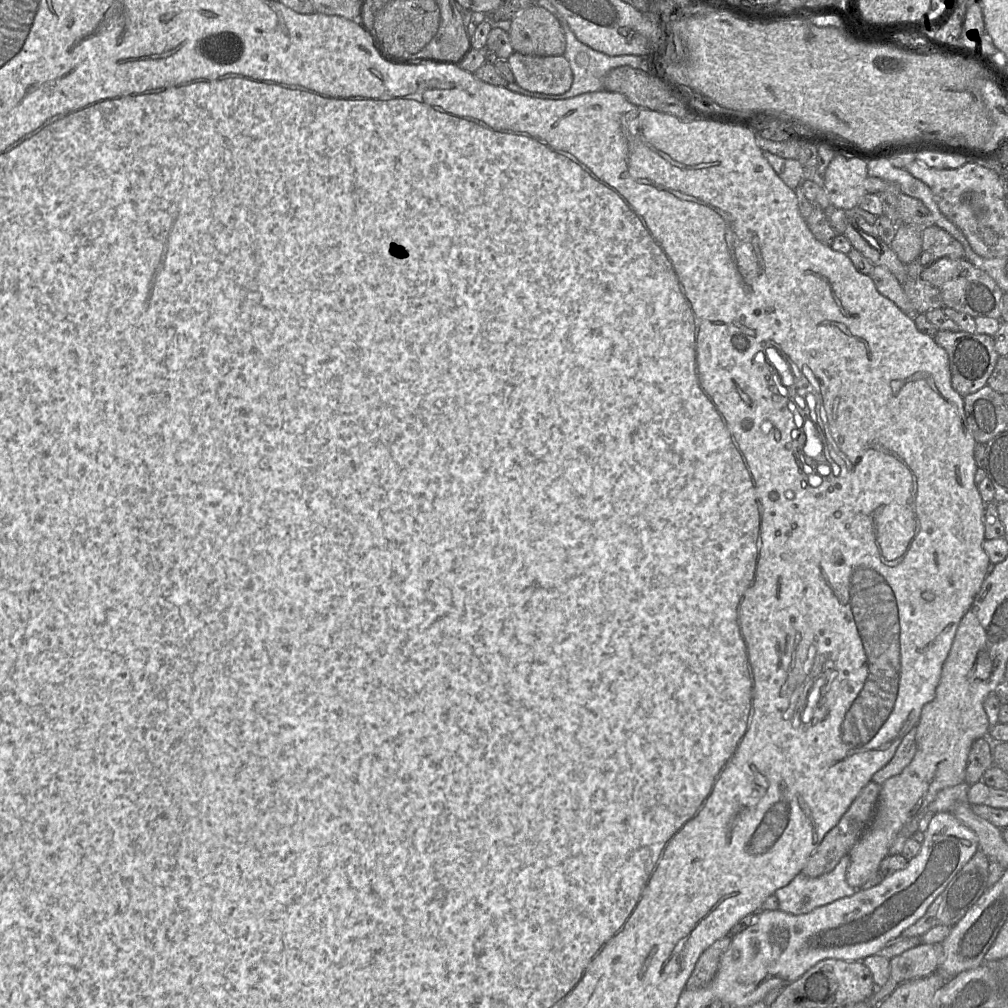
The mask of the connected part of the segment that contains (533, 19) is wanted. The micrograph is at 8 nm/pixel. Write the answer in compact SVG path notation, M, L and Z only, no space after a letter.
M538 5L515 15L508 33L514 52L524 55L561 56L566 49L566 38L558 19Z

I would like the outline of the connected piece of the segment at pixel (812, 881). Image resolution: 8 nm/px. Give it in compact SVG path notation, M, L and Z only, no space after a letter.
M844 855L830 872L818 877L797 874L787 885L775 891L780 910L791 914L808 913L815 907L855 894L862 887L852 887L846 880L850 856Z

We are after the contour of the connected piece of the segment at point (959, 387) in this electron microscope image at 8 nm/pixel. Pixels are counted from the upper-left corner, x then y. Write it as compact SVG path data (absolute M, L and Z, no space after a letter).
M938 331L933 338L936 344L945 349L948 354L951 384L955 391L964 397L987 385L1000 357L995 349L993 337L964 331Z

